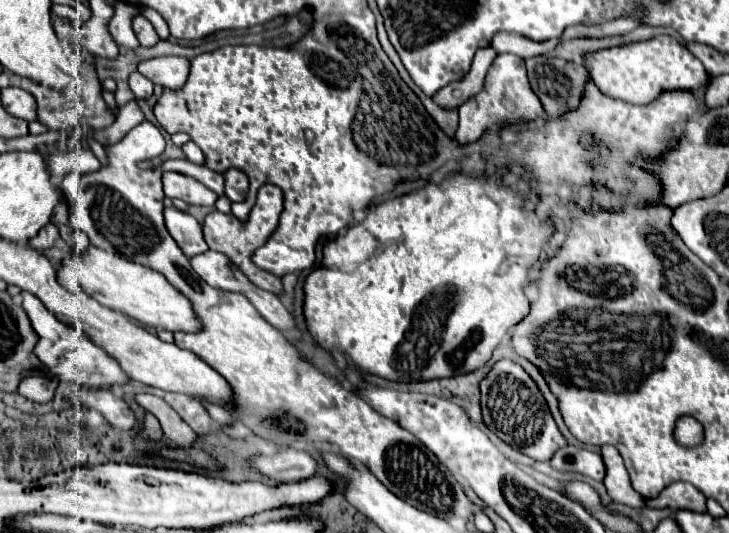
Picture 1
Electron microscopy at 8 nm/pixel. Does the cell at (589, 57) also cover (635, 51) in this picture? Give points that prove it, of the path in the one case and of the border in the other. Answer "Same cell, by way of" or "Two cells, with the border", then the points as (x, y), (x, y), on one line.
Same cell, by way of (614, 72)

